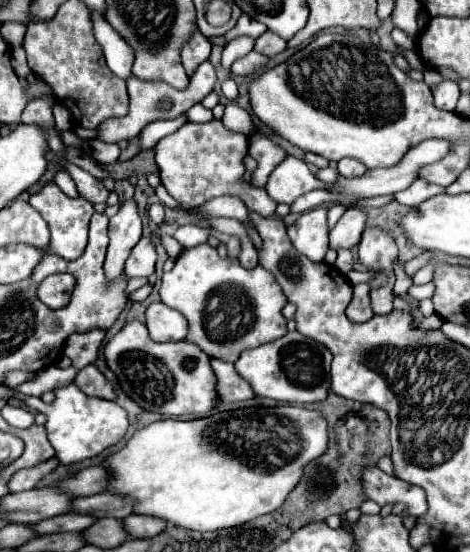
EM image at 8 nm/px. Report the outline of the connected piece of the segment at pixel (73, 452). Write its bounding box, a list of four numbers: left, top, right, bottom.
[23,383,129,465]

